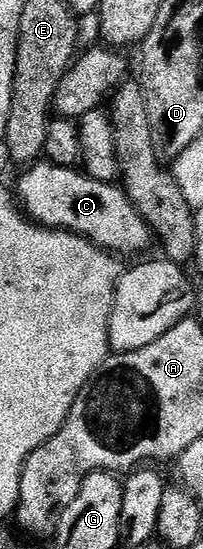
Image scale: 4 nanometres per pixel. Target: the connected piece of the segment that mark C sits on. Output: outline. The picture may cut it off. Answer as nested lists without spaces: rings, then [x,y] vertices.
[[[46,161],[36,162],[24,171],[27,172],[19,179],[17,199],[30,222],[70,232],[116,257],[135,255],[153,243],[147,222],[118,186],[102,183],[69,167],[55,167]]]

